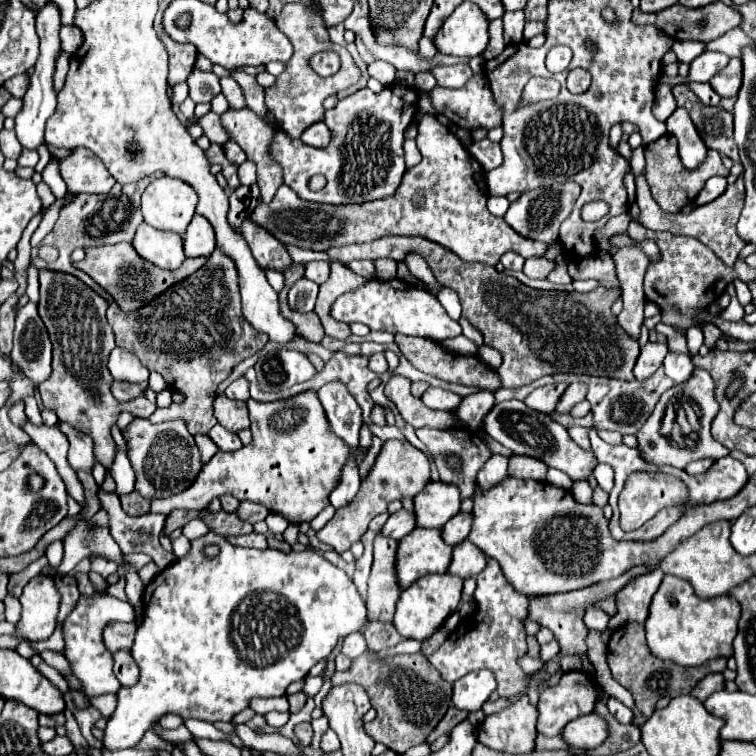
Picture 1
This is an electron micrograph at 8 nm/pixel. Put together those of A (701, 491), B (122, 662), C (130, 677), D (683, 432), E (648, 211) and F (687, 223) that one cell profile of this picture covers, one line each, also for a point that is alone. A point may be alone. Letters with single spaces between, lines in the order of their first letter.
A
B C
D
E F

